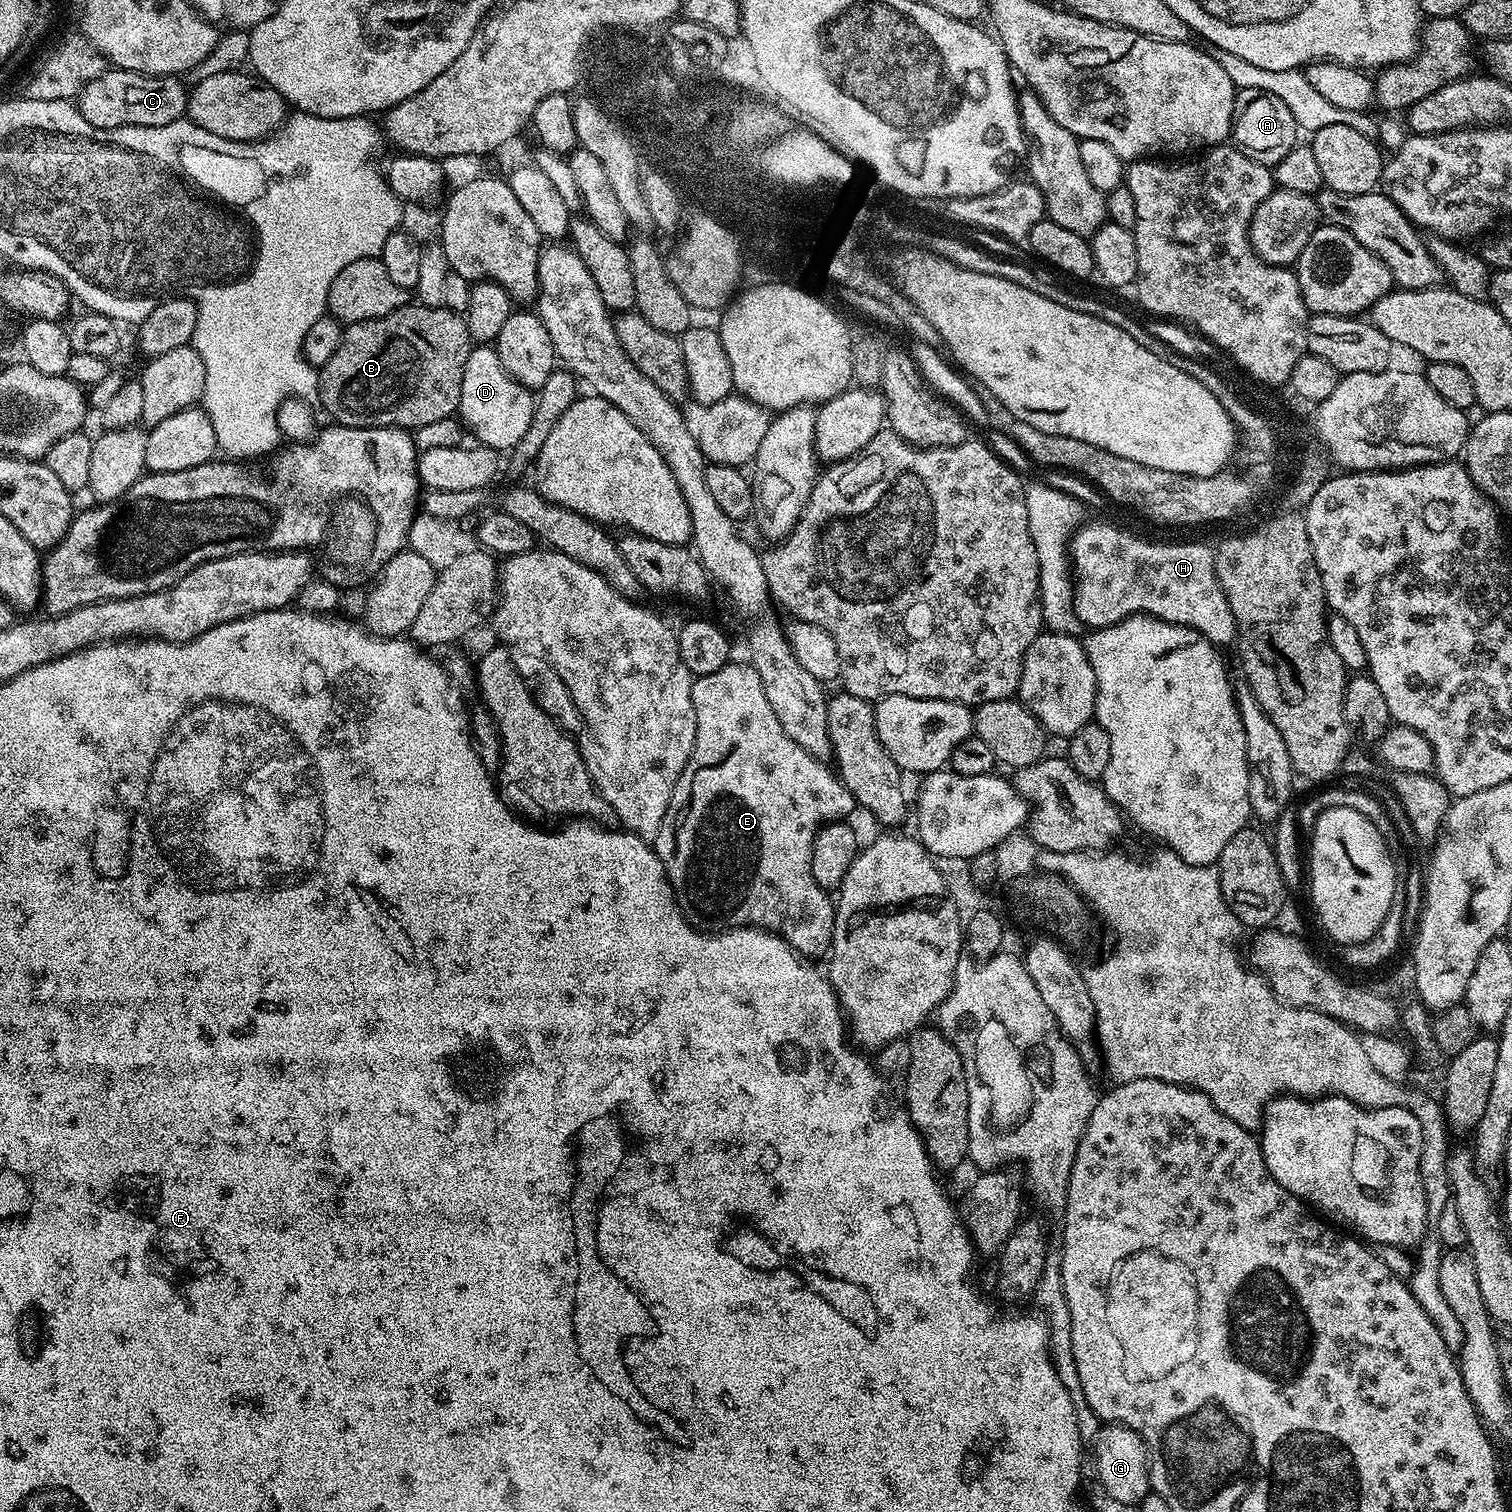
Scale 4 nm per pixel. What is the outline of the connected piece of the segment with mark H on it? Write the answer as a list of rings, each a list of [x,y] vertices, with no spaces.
[[[1096,520],[1093,524],[1084,522],[1073,532],[1070,541],[1070,572],[1074,577],[1072,609],[1085,629],[1109,628],[1111,624],[1117,624],[1128,616],[1143,614],[1146,616],[1156,616],[1159,620],[1165,620],[1171,624],[1181,624],[1187,628],[1198,630],[1207,640],[1217,646],[1225,646],[1224,644],[1228,643],[1228,645],[1231,645],[1237,639],[1236,619],[1230,610],[1230,602],[1222,590],[1220,579],[1216,576],[1216,557],[1213,549],[1211,547],[1207,548],[1204,544],[1155,544],[1152,540],[1135,540],[1126,529],[1119,528],[1116,524],[1107,524],[1104,520]]]

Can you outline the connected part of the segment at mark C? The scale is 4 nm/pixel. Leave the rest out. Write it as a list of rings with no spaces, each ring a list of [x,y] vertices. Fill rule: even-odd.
[[[105,70],[79,94],[81,114],[95,128],[125,128],[126,126],[166,126],[181,119],[188,110],[189,89],[185,81],[174,76],[147,76],[141,72]]]

